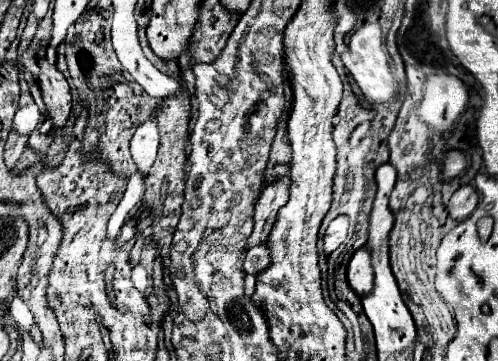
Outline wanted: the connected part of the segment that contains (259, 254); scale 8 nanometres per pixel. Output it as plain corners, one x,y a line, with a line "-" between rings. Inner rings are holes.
268,240
264,244
252,246
246,252
246,262
244,262
244,272
246,274
258,274
264,268
268,268
268,264
272,264
272,256
270,256
270,246

